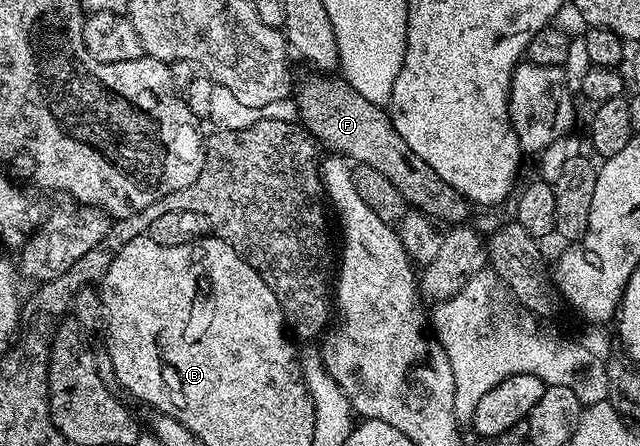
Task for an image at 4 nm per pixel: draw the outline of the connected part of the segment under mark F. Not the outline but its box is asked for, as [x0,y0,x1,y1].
[296,74,472,226]

